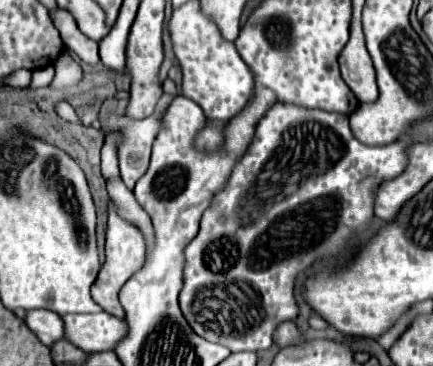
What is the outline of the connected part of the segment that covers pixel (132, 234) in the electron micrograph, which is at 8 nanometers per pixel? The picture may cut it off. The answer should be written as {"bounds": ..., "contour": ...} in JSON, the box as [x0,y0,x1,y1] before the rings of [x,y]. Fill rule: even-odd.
{"bounds":[92,204,146,318],"contour":[[[110,204],[110,216],[108,216],[108,232],[106,232],[106,260],[102,264],[102,270],[96,278],[96,282],[92,284],[92,298],[96,304],[102,306],[104,312],[116,316],[116,318],[124,318],[124,310],[118,302],[118,292],[124,286],[124,282],[134,276],[142,266],[144,266],[144,252],[146,252],[146,244],[144,244],[144,236],[142,232],[138,232],[138,228],[126,220],[122,220],[116,210]]]}

